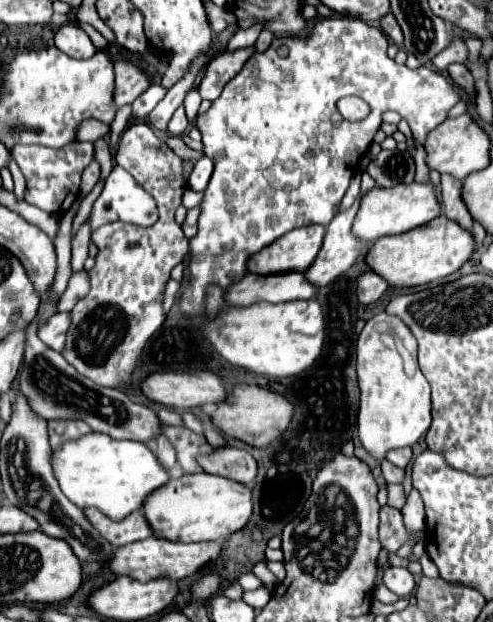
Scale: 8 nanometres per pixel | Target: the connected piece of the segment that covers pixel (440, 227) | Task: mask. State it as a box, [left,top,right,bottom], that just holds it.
[366,215,476,287]

